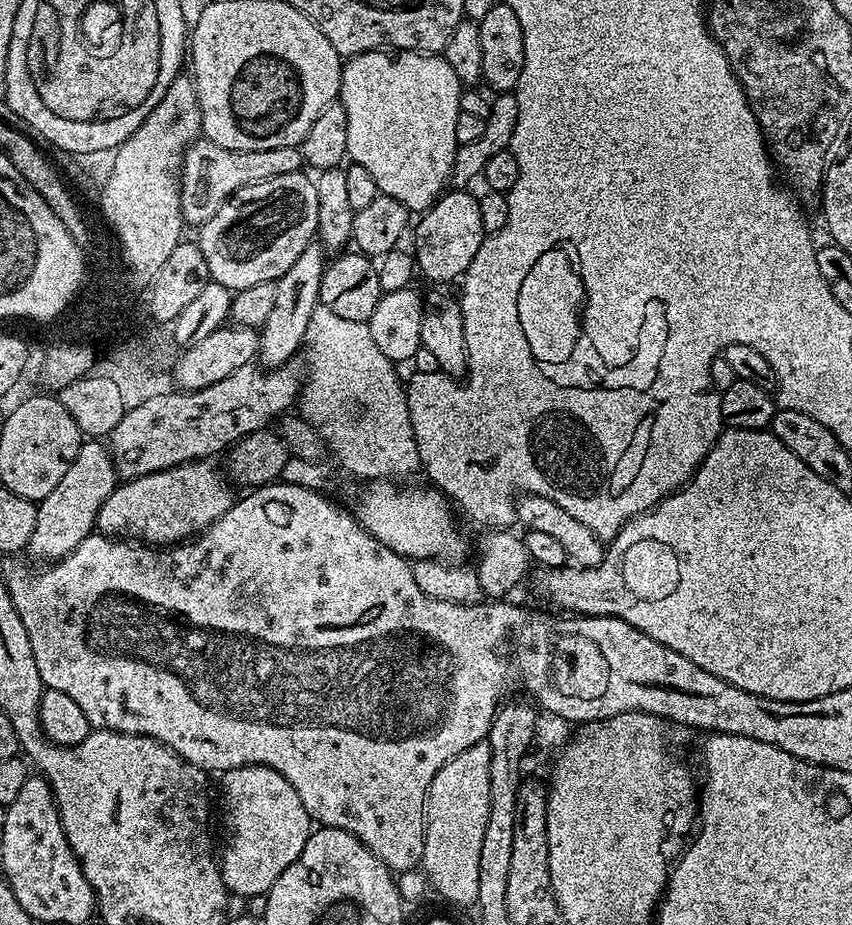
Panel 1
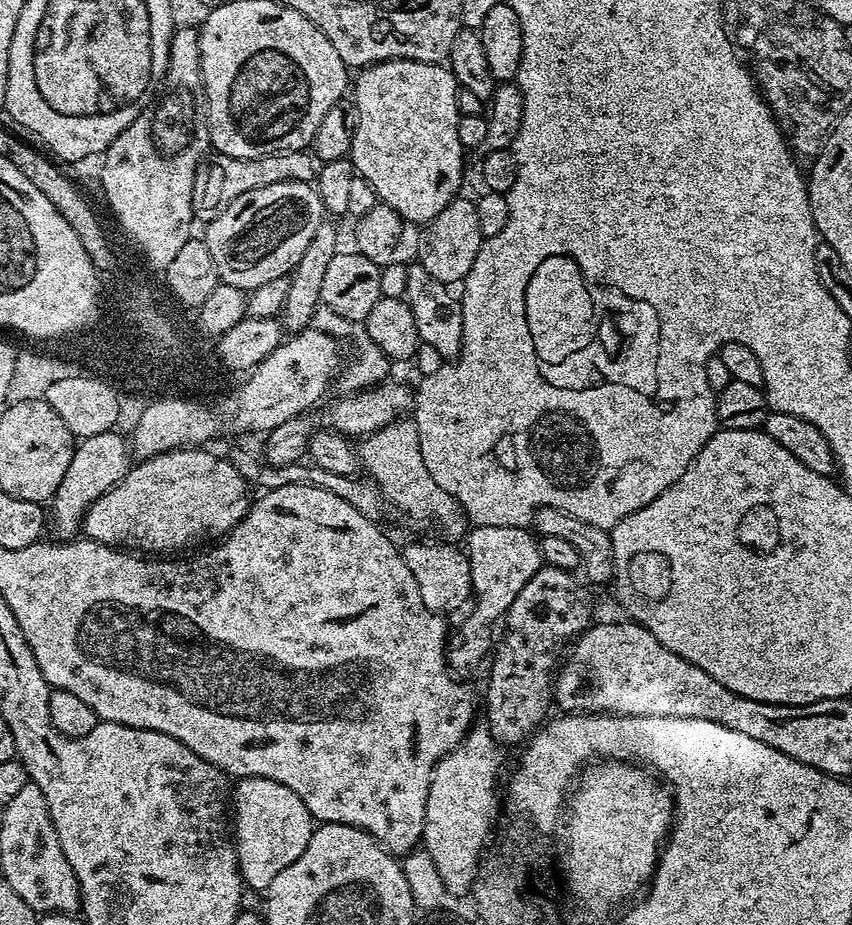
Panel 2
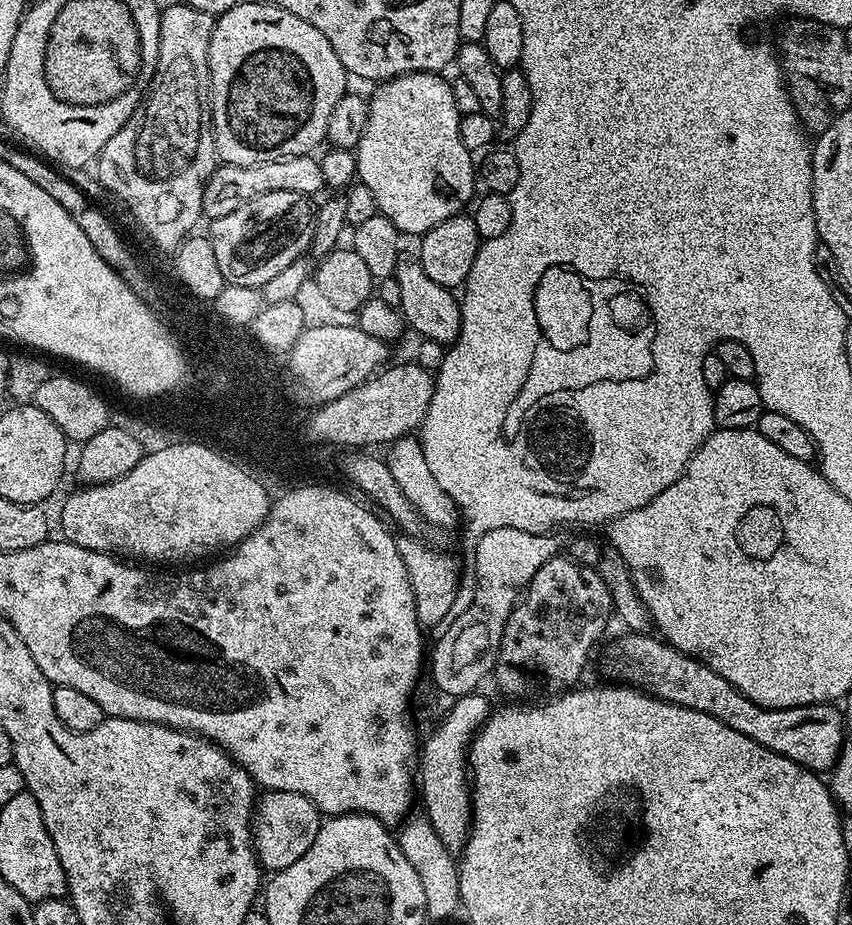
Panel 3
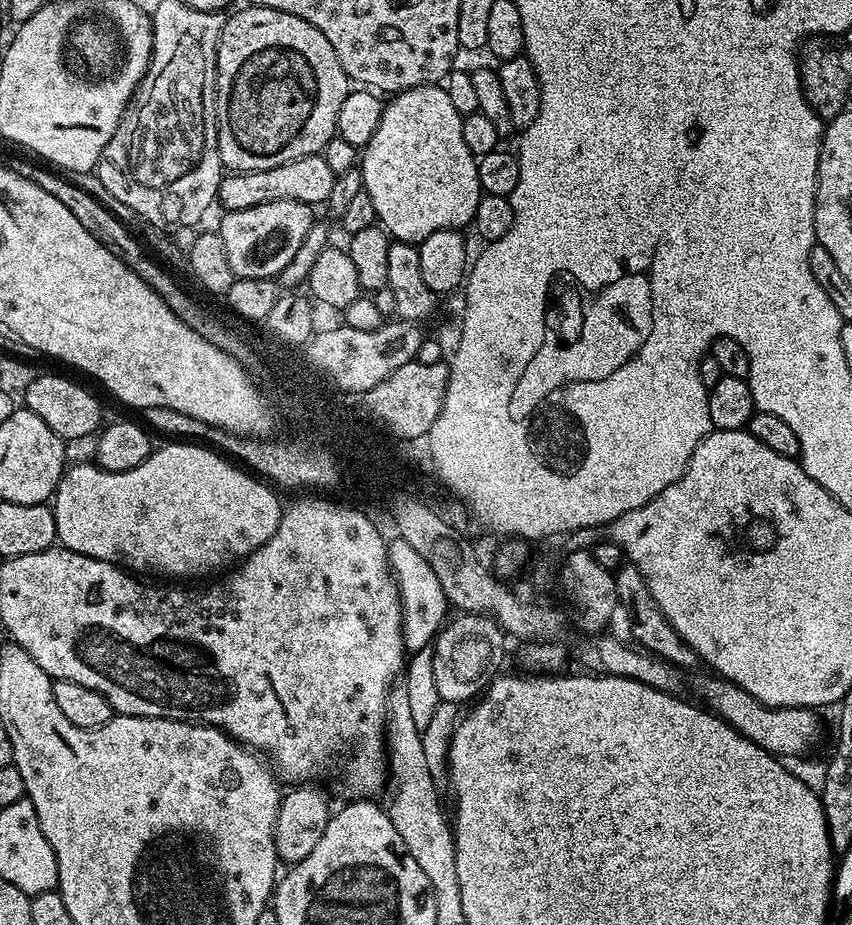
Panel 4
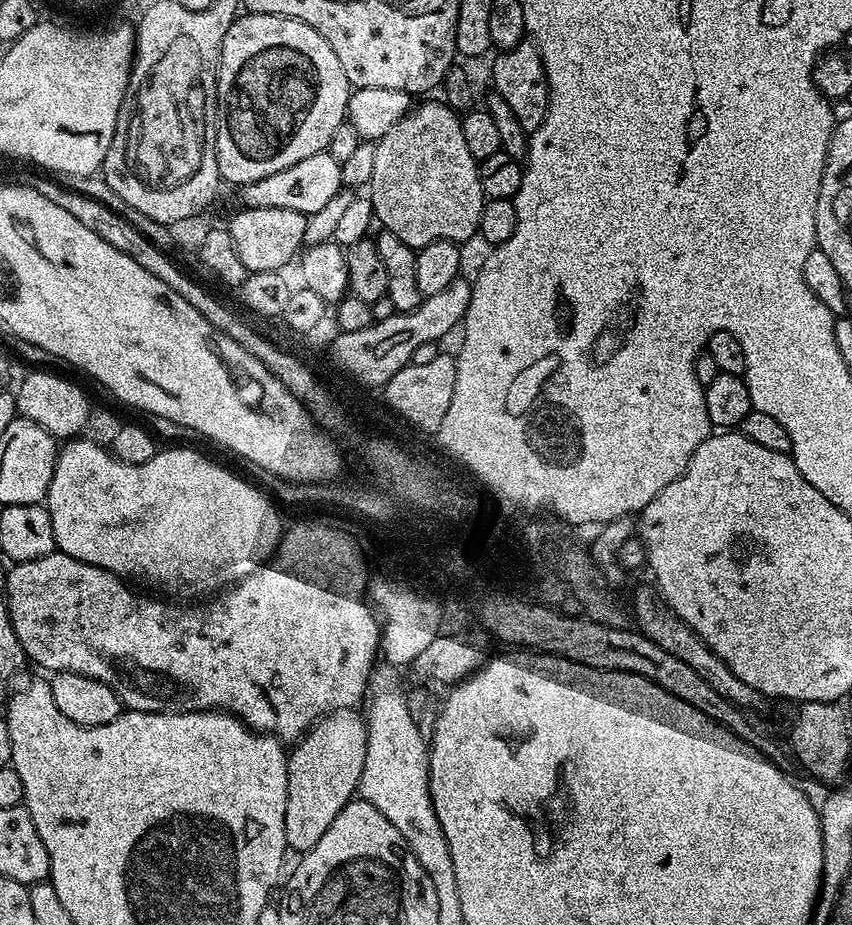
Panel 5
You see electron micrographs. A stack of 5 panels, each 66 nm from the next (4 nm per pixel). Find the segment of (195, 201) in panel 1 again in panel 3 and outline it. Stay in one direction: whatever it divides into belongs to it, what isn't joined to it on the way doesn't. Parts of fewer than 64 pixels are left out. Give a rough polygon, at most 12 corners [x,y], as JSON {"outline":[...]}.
{"outline":[[312,154],[254,166],[220,162],[204,191],[217,220],[274,190],[312,198],[324,187]]}

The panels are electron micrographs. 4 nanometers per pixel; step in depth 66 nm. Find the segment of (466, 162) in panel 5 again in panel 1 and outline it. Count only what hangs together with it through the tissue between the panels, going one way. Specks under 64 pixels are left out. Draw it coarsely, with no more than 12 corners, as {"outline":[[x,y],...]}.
{"outline":[[443,55],[340,69],[347,159],[423,214],[449,187],[462,85]]}

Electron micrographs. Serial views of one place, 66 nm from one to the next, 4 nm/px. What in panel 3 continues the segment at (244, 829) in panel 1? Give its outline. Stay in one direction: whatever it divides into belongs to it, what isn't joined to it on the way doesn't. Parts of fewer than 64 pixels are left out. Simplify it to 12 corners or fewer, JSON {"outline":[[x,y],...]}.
{"outline":[[265,791],[252,839],[261,869],[280,872],[314,842],[310,798]]}

